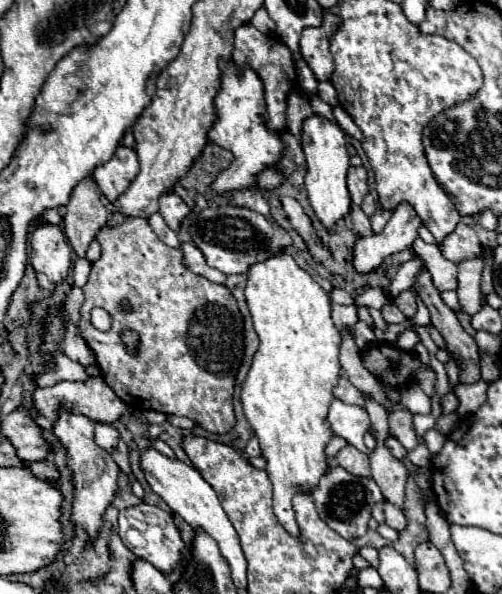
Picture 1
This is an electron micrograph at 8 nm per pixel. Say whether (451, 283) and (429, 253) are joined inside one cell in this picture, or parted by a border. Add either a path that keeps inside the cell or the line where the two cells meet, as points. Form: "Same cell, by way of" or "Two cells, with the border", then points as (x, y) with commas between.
Same cell, by way of (437, 271)

